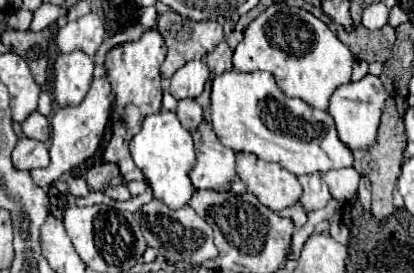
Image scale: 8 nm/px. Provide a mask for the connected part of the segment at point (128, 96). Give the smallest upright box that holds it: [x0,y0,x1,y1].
[103,28,167,182]

